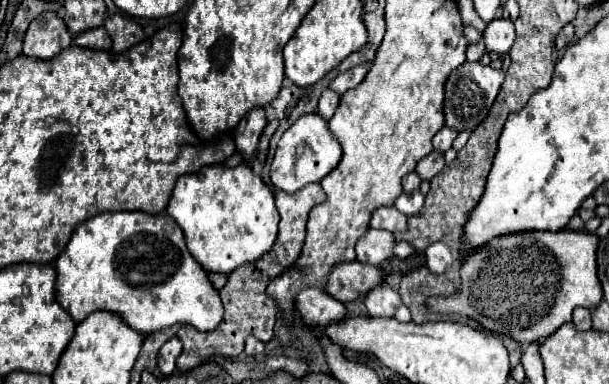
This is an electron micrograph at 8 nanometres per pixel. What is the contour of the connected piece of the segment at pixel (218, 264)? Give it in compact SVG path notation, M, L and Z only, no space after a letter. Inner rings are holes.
M241 163L233 169L221 167L221 165L203 167L201 171L197 171L193 175L183 175L173 189L173 195L169 199L165 213L171 219L175 219L175 223L181 227L189 253L207 273L225 273L227 275L245 263L255 263L259 257L263 257L273 247L275 237L277 237L279 213L275 209L273 193L263 183L263 179L251 171L251 167L245 167L245 163Z

